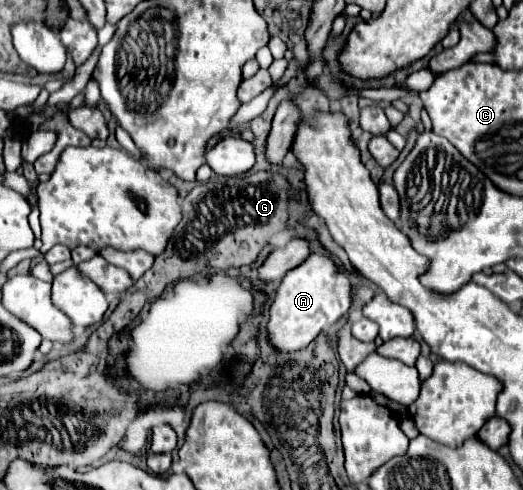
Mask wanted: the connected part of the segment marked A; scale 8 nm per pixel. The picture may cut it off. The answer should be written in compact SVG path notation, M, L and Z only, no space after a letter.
M309 255L299 267L291 269L275 291L275 299L269 307L267 339L279 353L295 353L305 349L323 325L333 325L341 315L349 311L351 305L351 283L343 271L339 271L331 257Z

